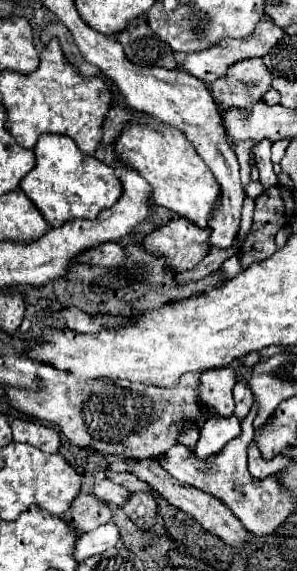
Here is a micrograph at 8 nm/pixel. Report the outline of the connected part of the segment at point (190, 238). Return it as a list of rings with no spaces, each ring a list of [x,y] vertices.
[[[175,217],[171,223],[155,229],[145,237],[141,247],[163,257],[173,271],[193,269],[209,249],[205,249],[205,237],[209,237],[209,227],[201,229],[185,217]]]

